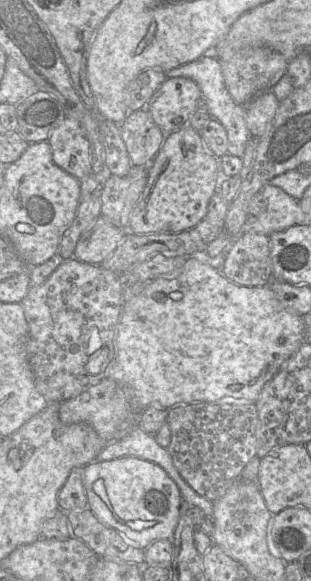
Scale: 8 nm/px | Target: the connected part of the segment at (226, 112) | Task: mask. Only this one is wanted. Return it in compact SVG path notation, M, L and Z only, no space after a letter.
M208 53L199 59L171 69L166 74L168 77L190 78L199 86L209 114L226 129L228 137L227 153L241 158L244 154L246 144L252 136L246 123L246 106L237 104L229 94L218 58L213 53Z

